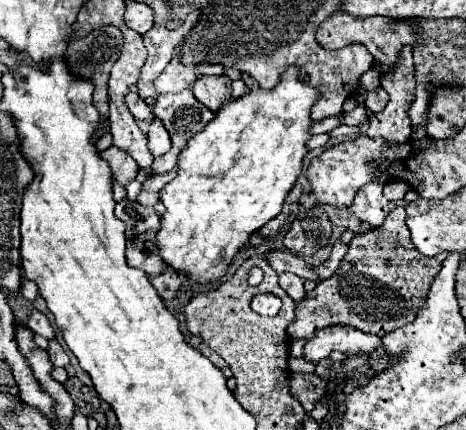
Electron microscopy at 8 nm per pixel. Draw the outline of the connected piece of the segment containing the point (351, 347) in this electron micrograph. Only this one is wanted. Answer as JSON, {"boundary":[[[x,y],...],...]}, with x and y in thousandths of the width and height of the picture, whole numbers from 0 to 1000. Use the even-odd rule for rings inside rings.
{"boundary":[[[719,756],[710,765],[689,765],[685,774],[676,774],[672,788],[663,788],[655,798],[650,835],[680,844],[680,840],[706,830],[710,816],[732,816],[745,830],[796,826],[813,802],[818,802],[818,788],[796,774]]]}

